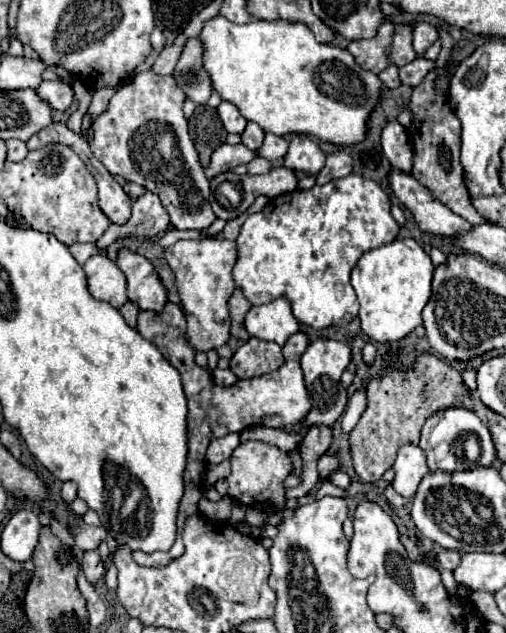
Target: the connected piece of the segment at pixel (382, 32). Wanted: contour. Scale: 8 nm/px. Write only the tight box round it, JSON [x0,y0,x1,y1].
[347,21,395,73]

